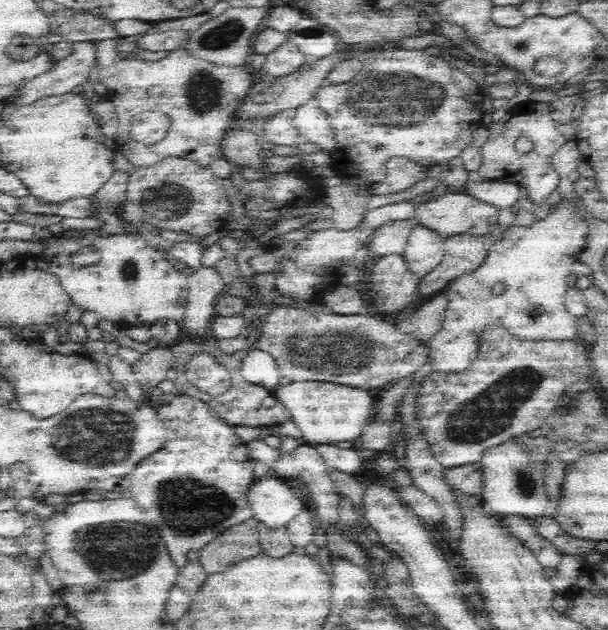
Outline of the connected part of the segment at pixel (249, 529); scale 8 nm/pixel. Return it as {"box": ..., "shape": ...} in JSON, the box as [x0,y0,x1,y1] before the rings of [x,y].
{"box":[199,518,261,574],"shape":[[[251,518],[229,527],[199,551],[199,561],[209,574],[225,572],[229,566],[261,554],[257,524]]]}

